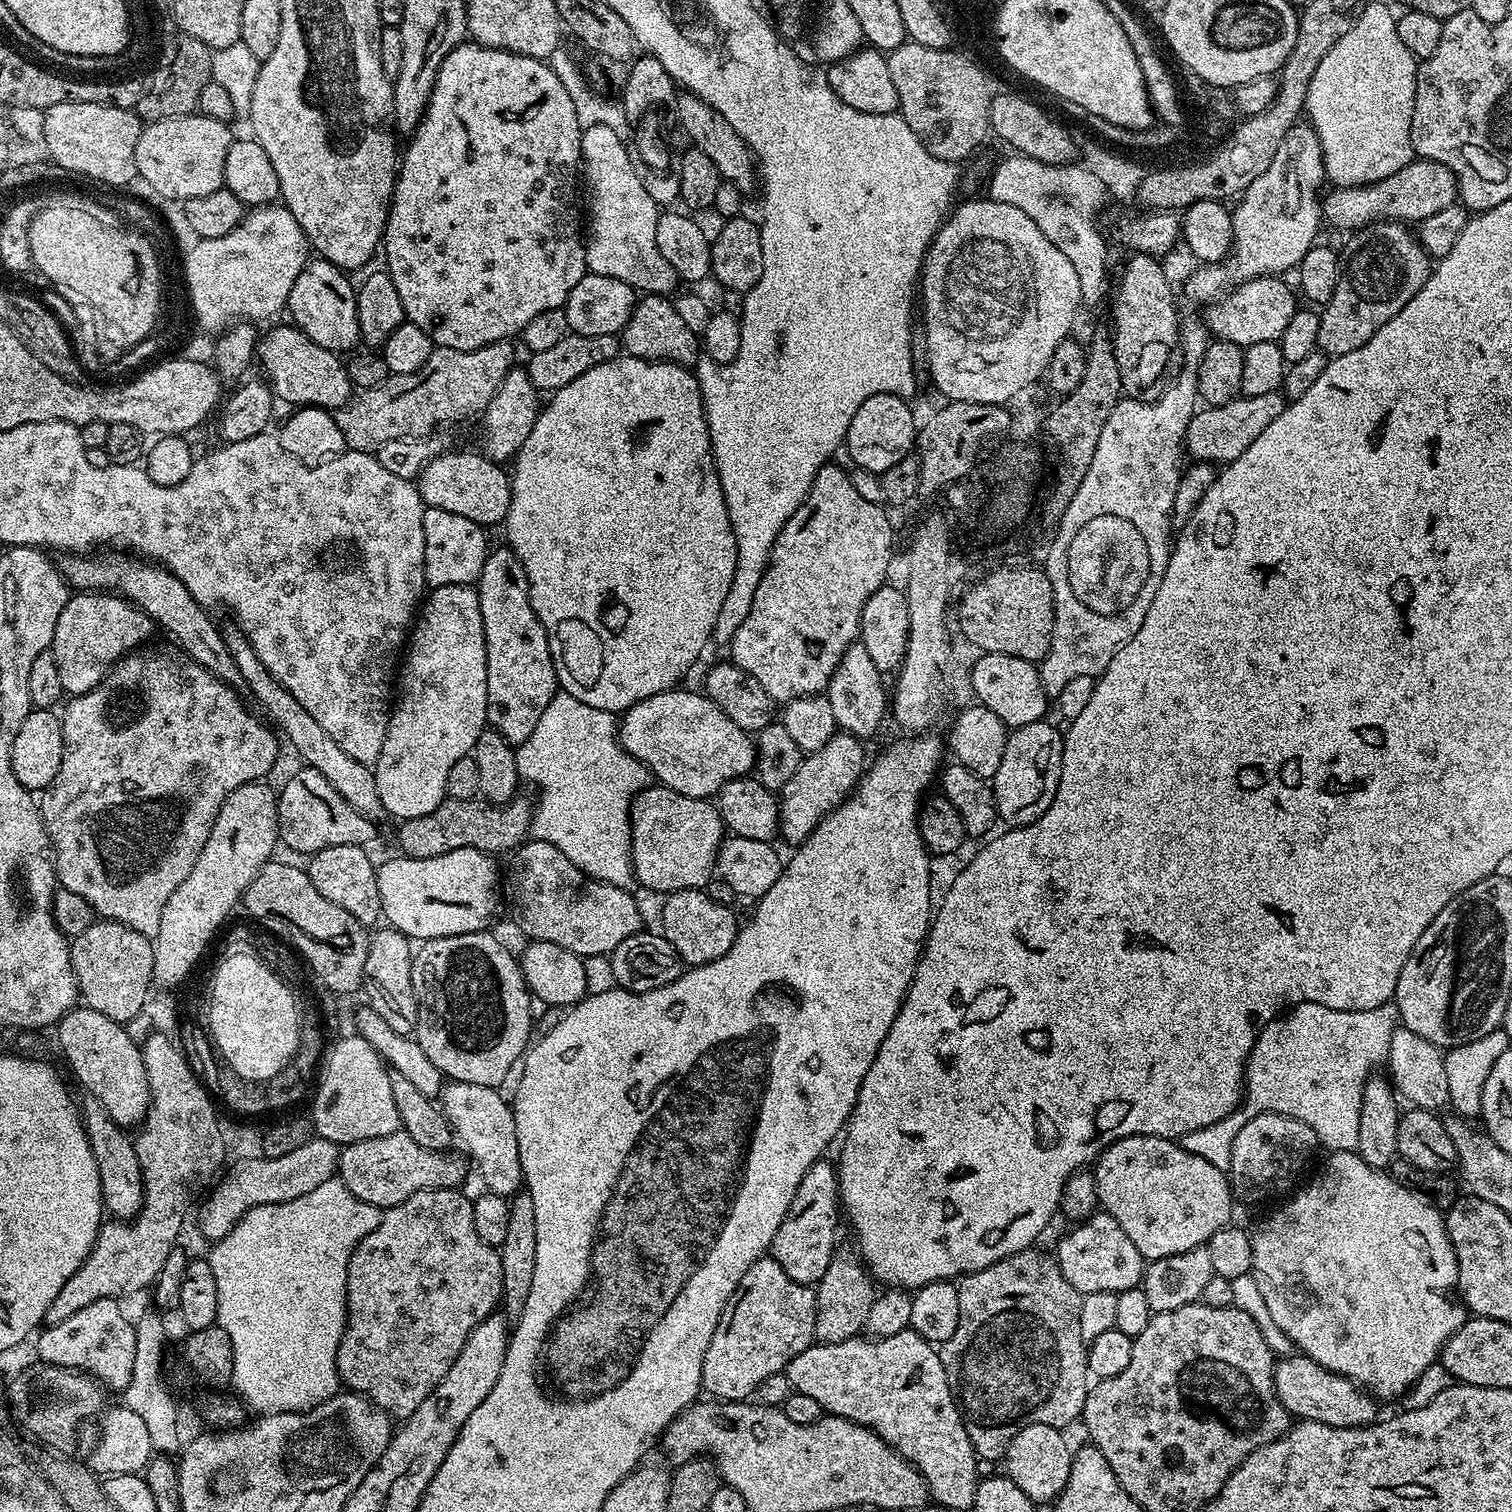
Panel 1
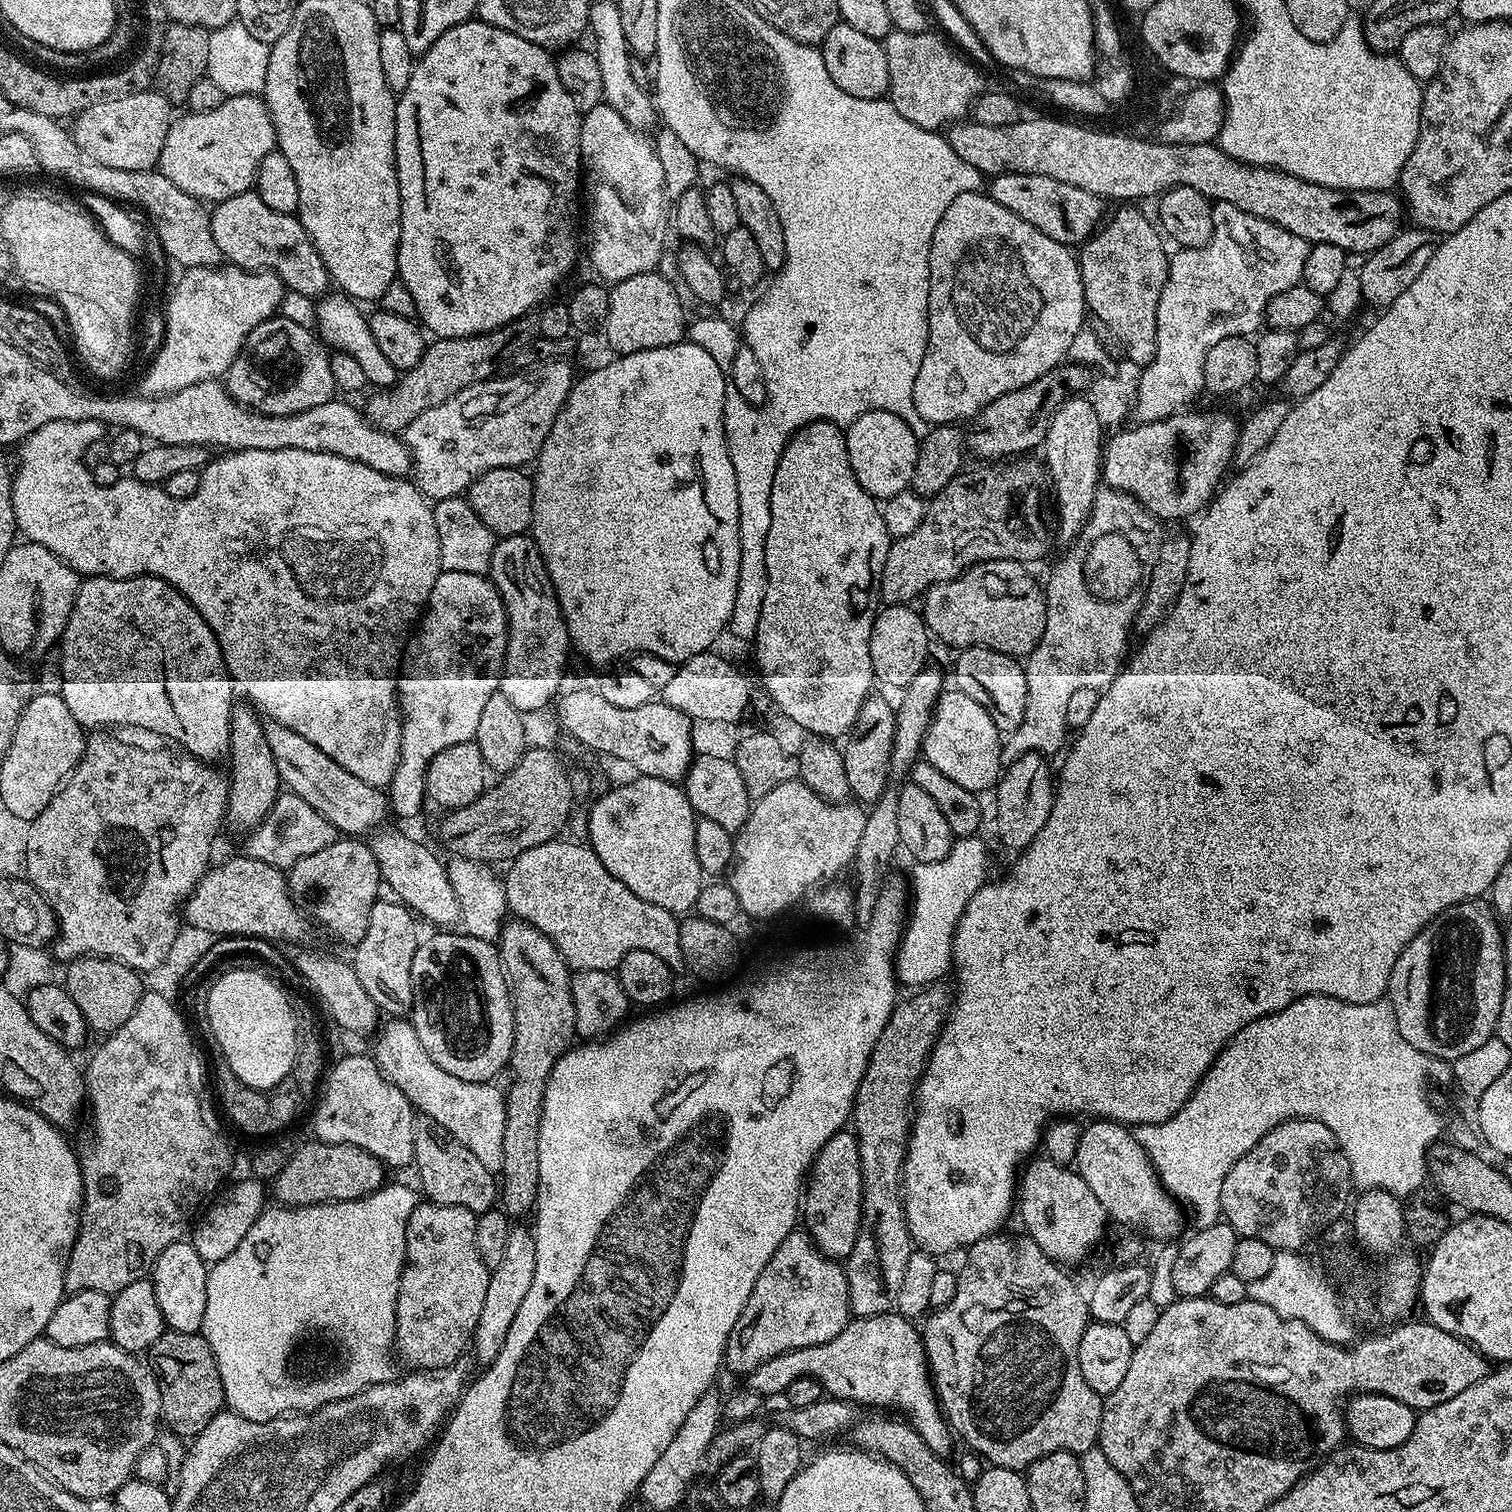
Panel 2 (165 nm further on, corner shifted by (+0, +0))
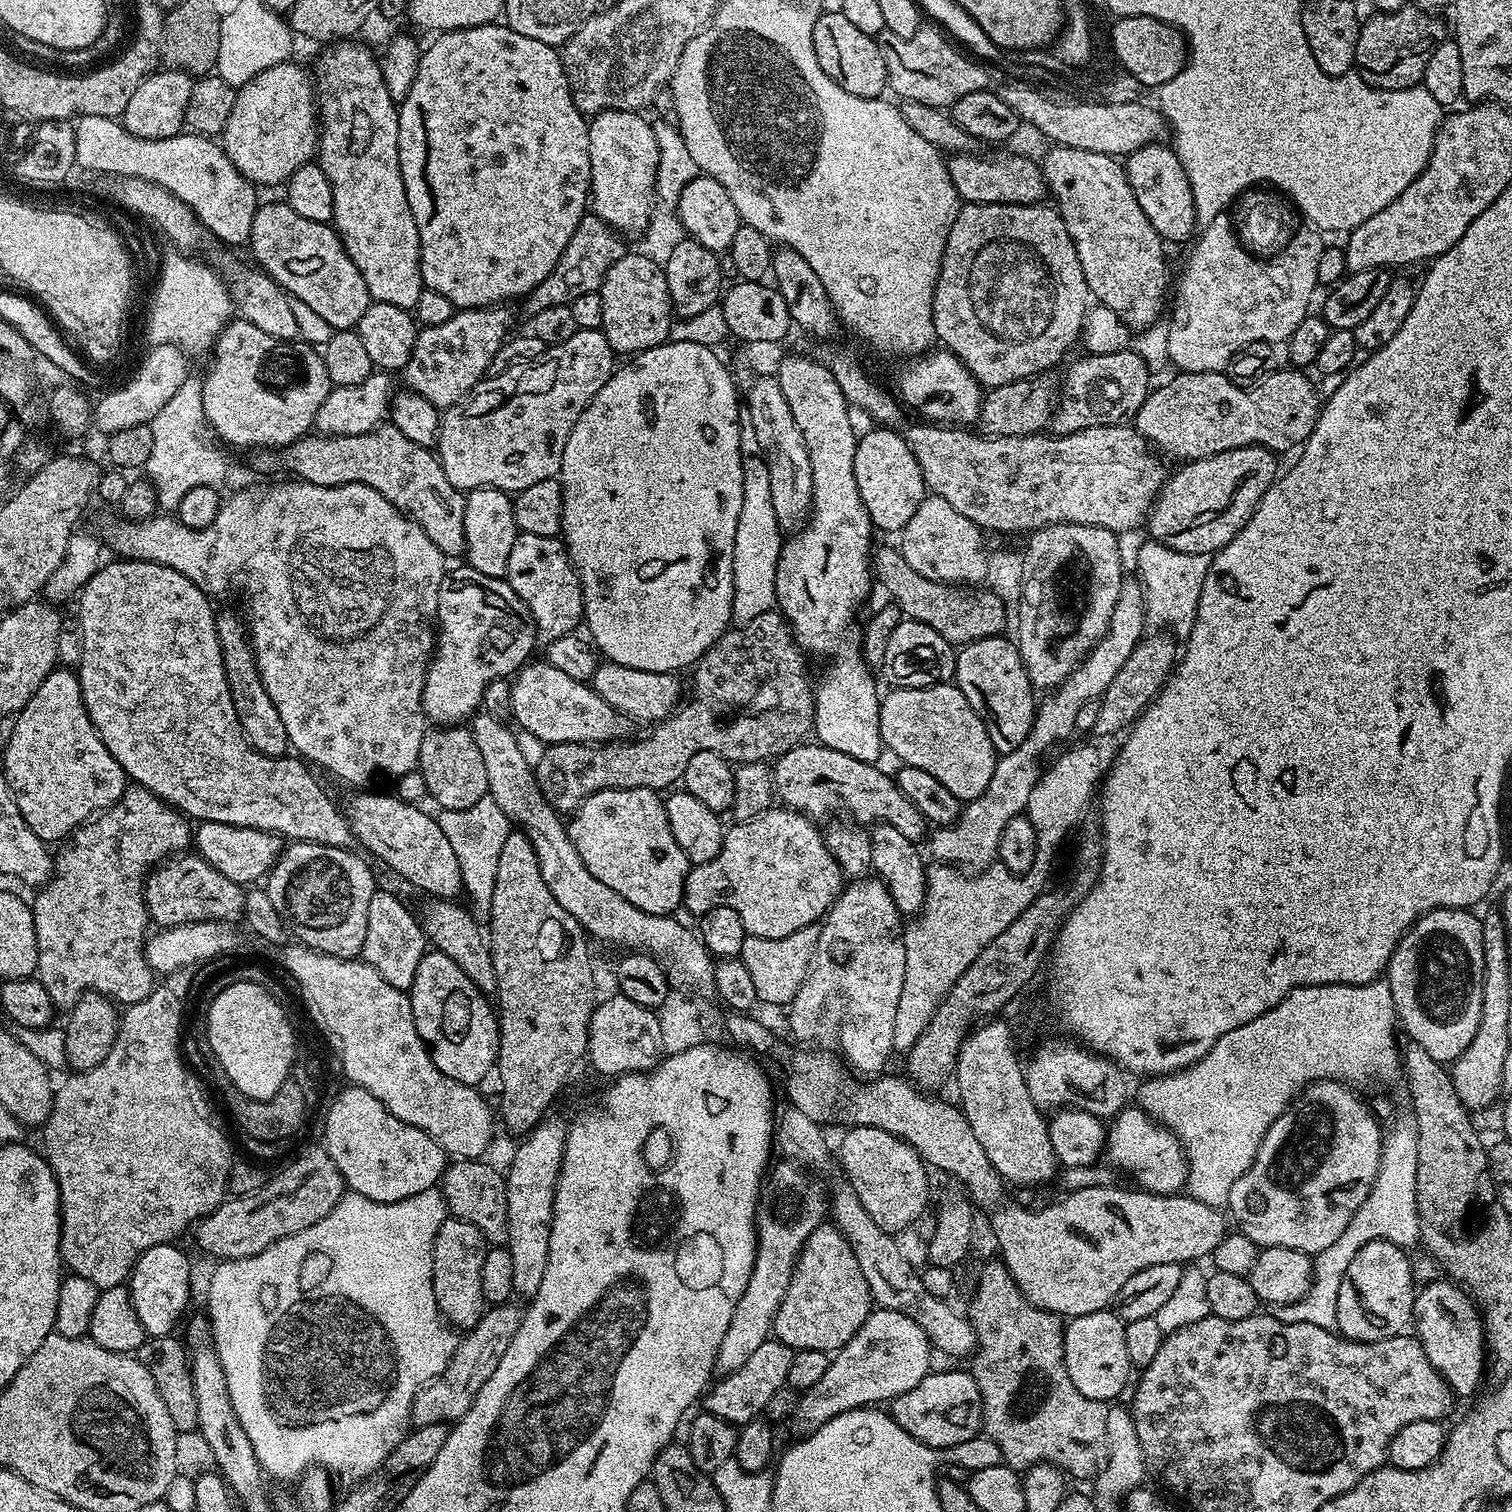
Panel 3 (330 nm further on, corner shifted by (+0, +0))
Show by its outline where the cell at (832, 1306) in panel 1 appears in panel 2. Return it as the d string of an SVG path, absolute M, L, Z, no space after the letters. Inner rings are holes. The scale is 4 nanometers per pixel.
M933 983L917 996L909 1000L901 999L890 1014L886 1026L882 1030L882 1038L878 1038L878 1046L874 1046L874 1054L870 1054L866 1074L858 1086L856 1101L850 1117L851 1127L856 1133L860 1165L862 1166L862 1214L860 1215L860 1233L854 1242L854 1250L850 1250L848 1259L842 1267L848 1283L848 1306L853 1317L882 1316L895 1305L898 1289L902 1286L902 1274L906 1274L906 1262L914 1250L912 1235L908 1229L908 1219L904 1216L904 1198L902 1195L902 1177L904 1174L904 1155L908 1153L908 1133L912 1130L912 1113L914 1097L920 1076L928 1064L928 1055L940 1037L940 1029L950 1011L950 992L943 988L943 983Z

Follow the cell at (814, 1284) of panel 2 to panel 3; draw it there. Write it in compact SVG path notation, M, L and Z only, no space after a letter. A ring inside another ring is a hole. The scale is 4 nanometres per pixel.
M825 1222L810 1234L796 1259L790 1286L778 1306L772 1330L775 1339L793 1350L805 1348L835 1354L854 1338L873 1308L872 1291L850 1242L831 1223Z

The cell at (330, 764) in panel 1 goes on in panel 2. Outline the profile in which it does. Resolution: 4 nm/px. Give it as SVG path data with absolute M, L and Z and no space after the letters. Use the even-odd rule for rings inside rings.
M377 831L371 837L373 840L370 840L370 847L380 867L380 878L386 885L387 891L389 888L393 892L389 893L399 903L415 913L421 921L429 920L430 923L436 924L432 926L435 926L437 929L448 930L453 926L459 925L461 923L460 900L455 896L454 886L451 885L450 878L448 877L445 861L440 861L426 845L419 844L416 840L411 840L404 832L379 832Z

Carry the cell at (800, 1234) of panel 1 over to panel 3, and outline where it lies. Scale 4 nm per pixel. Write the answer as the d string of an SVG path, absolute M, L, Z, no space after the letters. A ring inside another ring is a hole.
M852 1126L840 1140L840 1152L838 1148L838 1168L841 1168L843 1179L858 1194L858 1202L866 1206L866 1214L882 1226L882 1230L893 1234L900 1234L903 1228L908 1228L917 1223L925 1215L928 1208L928 1172L929 1165L924 1163L918 1150L907 1144L900 1136L890 1134L881 1128L874 1126Z

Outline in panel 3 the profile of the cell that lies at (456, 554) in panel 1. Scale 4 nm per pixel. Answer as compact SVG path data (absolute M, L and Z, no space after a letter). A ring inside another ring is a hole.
M473 488L464 496L464 550L468 556L467 567L478 570L478 574L503 577L508 570L510 550L514 550L514 542L518 535L516 511L512 508L513 497L497 488Z

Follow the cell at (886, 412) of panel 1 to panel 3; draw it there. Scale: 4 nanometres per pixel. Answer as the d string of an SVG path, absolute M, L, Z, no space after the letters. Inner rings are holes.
M876 426L873 429L856 441L854 482L858 482L858 494L862 494L873 529L900 534L924 500L924 475L918 466L918 458L914 458L910 446L895 427Z

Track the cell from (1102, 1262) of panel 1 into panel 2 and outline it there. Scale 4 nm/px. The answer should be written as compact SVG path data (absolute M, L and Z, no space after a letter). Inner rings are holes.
M1032 1158L1025 1163L1018 1177L1018 1216L1024 1223L1023 1231L1032 1237L1034 1242L1047 1254L1051 1260L1061 1266L1076 1264L1084 1260L1100 1244L1104 1231L1110 1227L1106 1210L1102 1210L1102 1202L1090 1191L1090 1186L1080 1176L1079 1172L1063 1164L1055 1164L1047 1158Z

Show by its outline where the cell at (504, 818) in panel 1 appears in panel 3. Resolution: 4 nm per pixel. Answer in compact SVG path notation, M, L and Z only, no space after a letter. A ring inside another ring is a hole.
M771 610L764 614L759 614L758 618L754 618L752 622L746 622L744 627L733 627L724 633L719 640L716 641L708 653L702 659L696 661L694 671L691 673L692 696L693 700L685 699L680 707L676 709L672 715L666 717L665 720L659 721L655 725L656 728L649 736L644 736L641 740L628 740L629 738L621 738L613 740L607 744L549 744L543 749L544 753L540 756L540 761L535 761L534 771L536 773L536 781L542 790L544 797L548 799L549 804L561 814L575 813L580 803L586 798L590 798L594 794L598 794L602 790L618 790L619 788L655 788L657 790L668 790L673 787L675 782L683 781L684 771L690 758L694 758L694 754L698 754L702 750L710 750L714 754L718 754L722 758L726 758L733 765L741 764L758 764L761 762L772 762L777 758L784 756L790 749L797 747L805 739L804 736L813 731L814 721L816 719L816 694L814 691L813 677L808 677L808 664L806 661L806 653L803 648L797 644L792 636L792 629L789 628L787 620L779 611Z

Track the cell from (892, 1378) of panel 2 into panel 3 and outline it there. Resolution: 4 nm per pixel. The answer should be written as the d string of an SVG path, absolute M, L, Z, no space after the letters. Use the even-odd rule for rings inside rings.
M770 1338L762 1342L762 1346L754 1350L752 1357L743 1366L738 1366L738 1370L734 1370L729 1376L720 1376L717 1384L715 1382L707 1389L702 1400L703 1407L718 1418L729 1420L737 1426L757 1419L767 1409L773 1394L787 1385L793 1355L793 1348L780 1340Z

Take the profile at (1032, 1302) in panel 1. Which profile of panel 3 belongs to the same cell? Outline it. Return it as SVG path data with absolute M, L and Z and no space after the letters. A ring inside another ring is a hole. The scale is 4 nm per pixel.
M1003 1263L988 1264L980 1272L980 1289L976 1292L976 1297L972 1300L972 1312L970 1311L970 1321L972 1328L976 1331L977 1349L971 1357L970 1371L972 1377L978 1382L978 1390L982 1394L984 1403L984 1423L983 1431L993 1439L1001 1448L1003 1459L1011 1467L1017 1470L1027 1470L1034 1464L1052 1464L1063 1470L1069 1477L1077 1476L1080 1480L1091 1481L1102 1471L1108 1461L1108 1438L1106 1432L1106 1418L1109 1405L1103 1400L1086 1398L1070 1382L1070 1374L1066 1370L1066 1358L1064 1357L1064 1325L1065 1321L1054 1312L1048 1312L1045 1308L1039 1308L1031 1304L1020 1292L1020 1287L1012 1280L1011 1273Z

